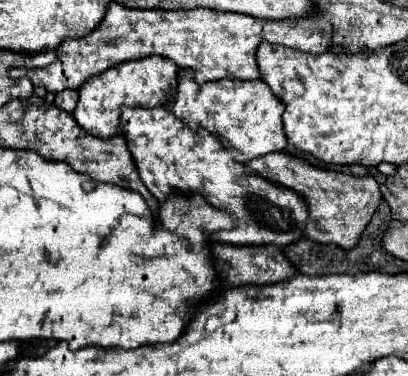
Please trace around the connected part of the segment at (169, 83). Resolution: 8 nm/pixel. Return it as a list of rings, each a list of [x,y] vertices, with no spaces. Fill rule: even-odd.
[[[146,57],[136,61],[126,61],[94,75],[84,81],[78,89],[78,105],[74,109],[76,123],[96,137],[120,135],[120,113],[122,107],[158,107],[164,105],[168,95],[174,93],[178,67],[166,57]]]

